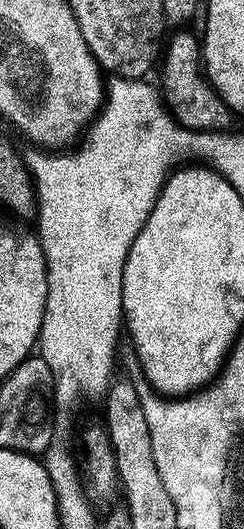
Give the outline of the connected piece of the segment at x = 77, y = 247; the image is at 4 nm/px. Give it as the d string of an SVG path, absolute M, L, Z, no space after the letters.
M112 76L110 80L106 82L105 85L105 100L103 103L102 109L100 109L98 115L96 115L95 120L91 122L90 125L87 126L86 133L83 134L81 140L76 144L74 147L68 148L66 151L44 151L42 148L35 147L32 148L30 151L31 154L26 154L25 157L25 164L27 166L27 171L31 175L32 181L35 183L35 200L37 202L37 218L39 217L39 229L37 228L37 236L39 242L43 245L43 254L45 255L45 259L47 260L47 306L45 307L45 315L43 316L43 332L42 336L44 338L47 337L55 337L55 361L54 357L51 360L48 360L47 366L49 367L49 371L51 372L51 380L53 382L53 405L56 410L59 409L63 413L67 413L70 411L71 408L74 407L78 401L83 401L86 397L95 397L98 395L106 394L112 380L113 374L111 372L115 369L115 348L119 345L119 333L121 337L121 330L124 328L125 322L123 320L123 268L125 267L125 259L129 255L129 251L131 250L131 241L133 239L137 239L137 235L141 231L141 227L145 222L149 219L149 215L153 211L153 207L155 206L155 200L159 197L159 193L163 190L163 182L167 180L169 174L178 166L180 163L187 163L190 157L195 157L200 162L203 162L206 157L211 157L211 137L191 137L192 133L195 131L193 129L186 129L181 122L175 120L172 117L171 110L167 107L164 102L163 97L161 96L160 90L156 88L154 85L150 85L150 80L147 79L136 79L134 77L116 77Z

